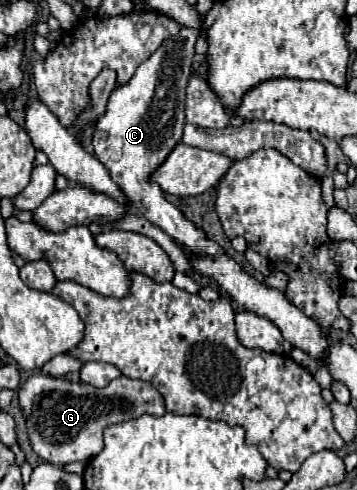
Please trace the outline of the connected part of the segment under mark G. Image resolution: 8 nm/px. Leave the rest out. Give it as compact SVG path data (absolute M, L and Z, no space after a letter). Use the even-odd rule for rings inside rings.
M45 374L31 376L19 388L19 402L27 418L27 434L31 446L43 462L65 466L67 462L89 462L103 450L103 430L109 424L139 418L143 414L163 416L165 406L161 394L143 380L119 376L105 388L69 382Z

